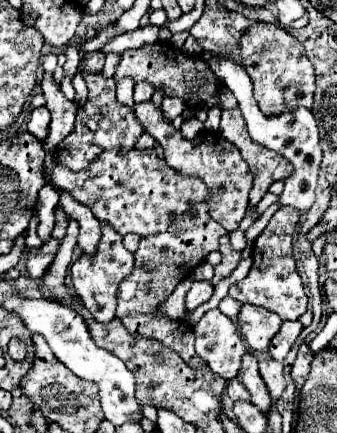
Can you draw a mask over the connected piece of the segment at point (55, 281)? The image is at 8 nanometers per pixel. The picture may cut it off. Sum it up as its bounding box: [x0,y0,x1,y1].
[40,217,78,305]

